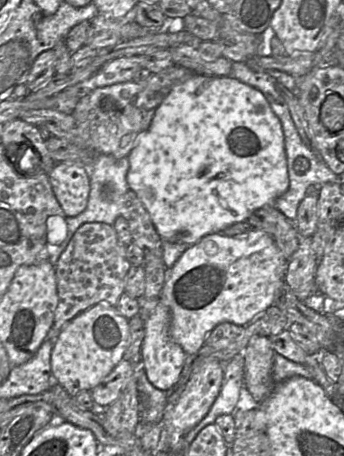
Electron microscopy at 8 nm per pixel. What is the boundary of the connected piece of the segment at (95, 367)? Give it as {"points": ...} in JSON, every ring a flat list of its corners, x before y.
{"points":[[105,301,92,306,69,321,54,341,51,352,51,371,54,382,74,397,82,390,91,391,124,358,129,345,129,320,120,315,115,307]]}

